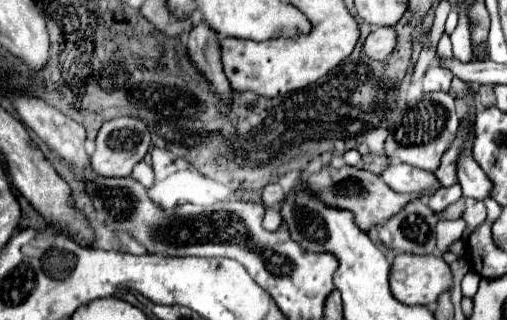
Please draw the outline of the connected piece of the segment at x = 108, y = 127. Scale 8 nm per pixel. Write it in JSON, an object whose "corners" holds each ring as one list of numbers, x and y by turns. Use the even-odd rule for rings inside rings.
{"corners":[[133,117,111,119,111,121,103,123,103,127,99,129,97,149,91,157,93,169,103,177,127,177,127,175,131,175,133,167,147,155,149,145,151,145,151,133,149,133,145,121,133,119]]}

